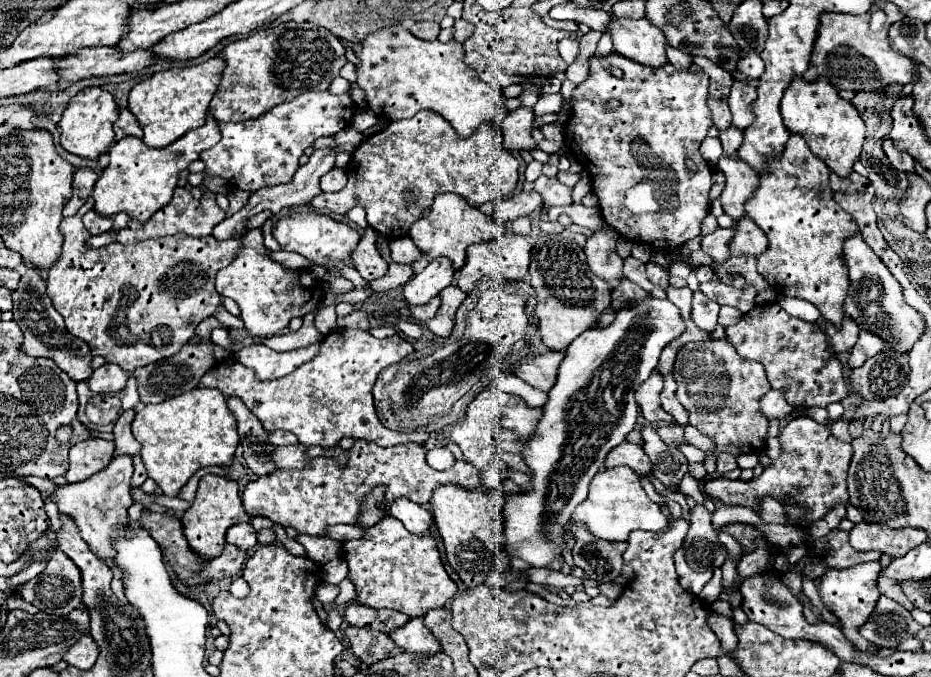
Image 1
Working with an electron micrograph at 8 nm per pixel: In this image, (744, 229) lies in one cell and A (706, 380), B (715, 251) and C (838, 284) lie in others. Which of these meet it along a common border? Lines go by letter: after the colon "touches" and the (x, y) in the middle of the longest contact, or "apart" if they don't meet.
A: apart
B: touches (729, 242)
C: touches (762, 230)

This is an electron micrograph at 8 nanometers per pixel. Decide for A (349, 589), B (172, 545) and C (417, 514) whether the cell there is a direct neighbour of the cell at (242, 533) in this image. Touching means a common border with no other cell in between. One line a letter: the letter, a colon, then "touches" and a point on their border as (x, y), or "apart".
A: apart
B: touches (236, 547)
C: apart

